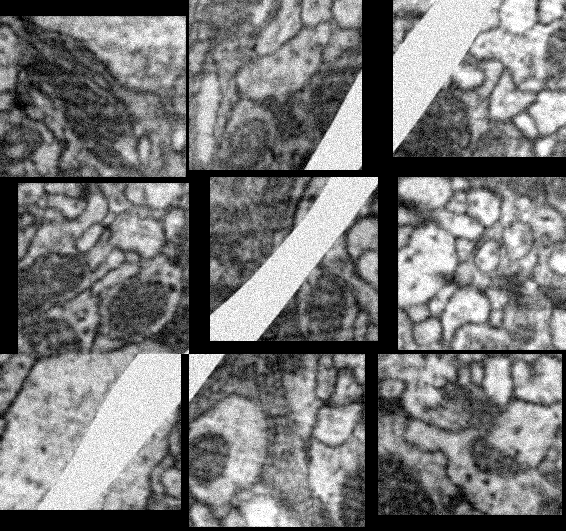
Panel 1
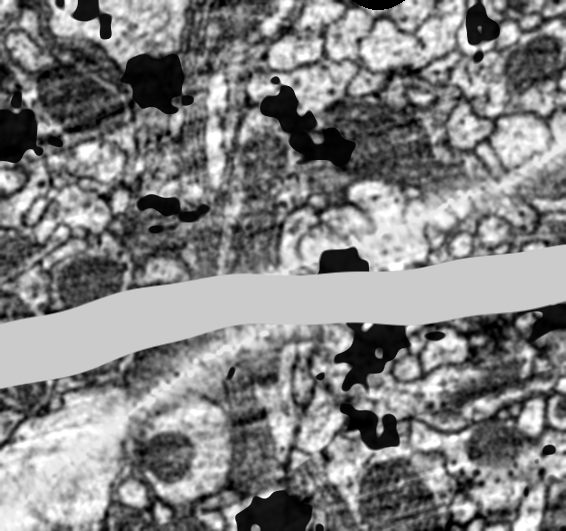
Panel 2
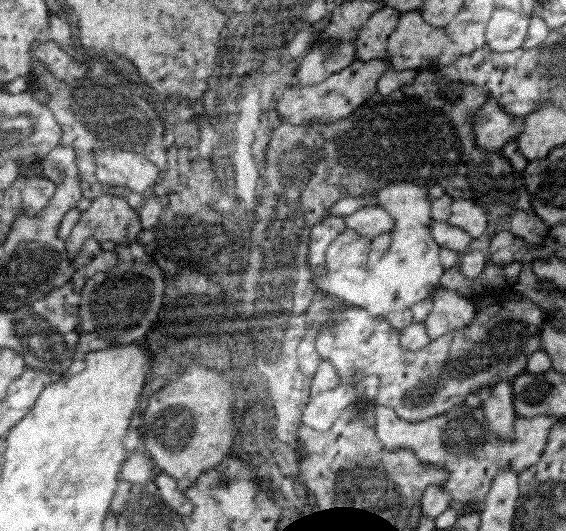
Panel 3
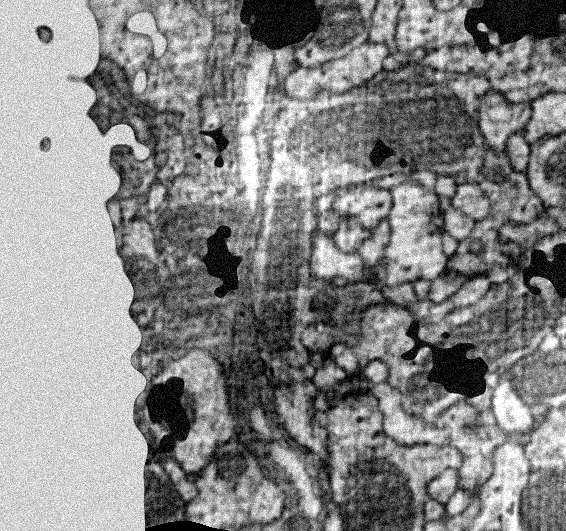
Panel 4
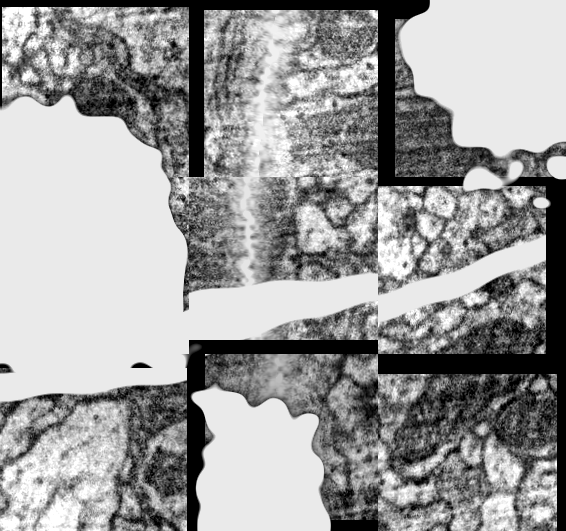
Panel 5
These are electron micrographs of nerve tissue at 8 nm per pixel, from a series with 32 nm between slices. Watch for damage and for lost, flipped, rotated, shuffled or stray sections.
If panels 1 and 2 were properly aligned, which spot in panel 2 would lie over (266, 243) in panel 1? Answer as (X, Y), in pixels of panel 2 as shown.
(213, 245)

